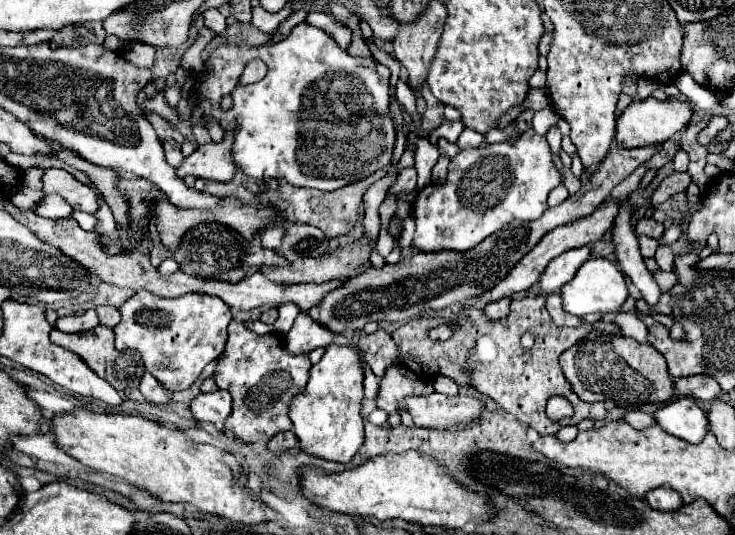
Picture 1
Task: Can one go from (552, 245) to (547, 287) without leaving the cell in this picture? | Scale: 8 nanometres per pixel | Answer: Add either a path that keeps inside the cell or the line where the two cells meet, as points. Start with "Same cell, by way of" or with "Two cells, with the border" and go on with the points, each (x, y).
Two cells, with the border (537, 284), (537, 279), (540, 279), (544, 268), (546, 268), (550, 260), (568, 250), (590, 245)

